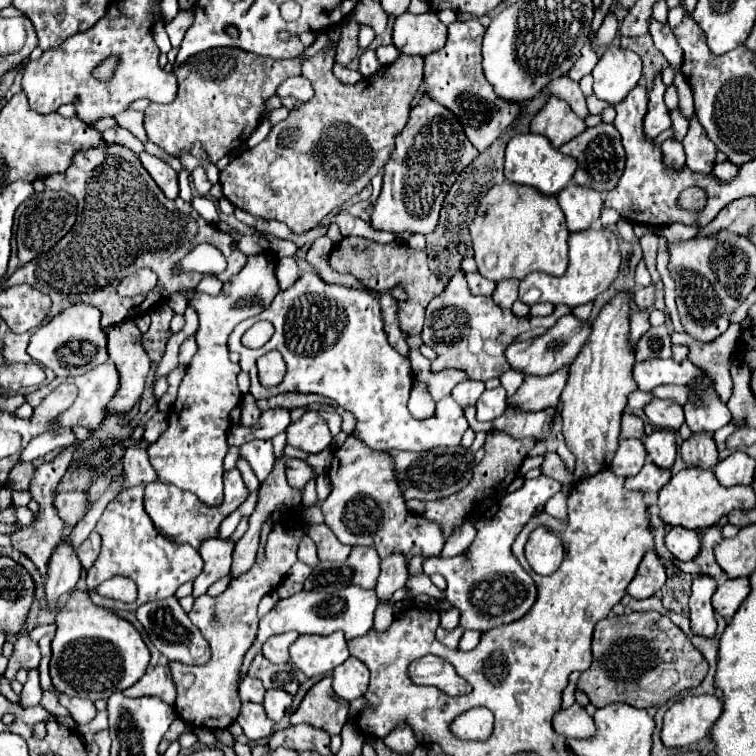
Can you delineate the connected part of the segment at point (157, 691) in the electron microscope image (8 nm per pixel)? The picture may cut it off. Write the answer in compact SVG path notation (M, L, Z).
M156 666L148 670L134 686L124 690L124 696L140 698L140 696L158 696L166 704L174 704L176 700L176 688L170 676L168 666Z

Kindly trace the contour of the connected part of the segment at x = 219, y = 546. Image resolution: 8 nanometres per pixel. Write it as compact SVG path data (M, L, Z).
M226 538L226 540L206 540L200 546L200 556L204 560L204 570L202 574L194 580L194 592L192 596L198 598L202 594L206 594L208 586L212 582L216 582L218 578L226 576L230 572L230 564L232 564L232 550L234 550L234 540Z

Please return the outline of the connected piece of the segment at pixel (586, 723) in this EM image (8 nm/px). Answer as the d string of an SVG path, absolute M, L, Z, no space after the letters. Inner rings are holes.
M574 702L566 710L560 708L552 718L552 726L555 732L566 738L590 738L596 730L592 716L588 716L584 706L580 706L578 702Z

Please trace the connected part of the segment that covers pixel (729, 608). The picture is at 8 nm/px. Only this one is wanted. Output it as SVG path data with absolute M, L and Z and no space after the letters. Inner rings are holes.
M728 578L716 588L712 596L712 606L720 616L730 620L744 602L744 598L748 596L748 592L750 592L748 578L732 578L732 580Z

